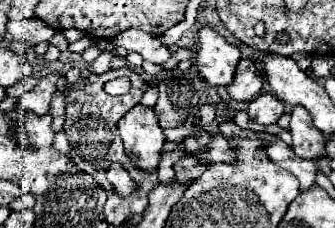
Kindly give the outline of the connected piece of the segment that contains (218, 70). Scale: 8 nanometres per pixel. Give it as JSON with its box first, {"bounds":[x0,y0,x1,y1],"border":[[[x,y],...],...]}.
{"bounds":[195,26,241,86],"border":[[[209,26],[197,32],[197,40],[199,42],[195,46],[195,60],[201,76],[213,86],[229,86],[241,60],[239,48],[229,44]]]}

